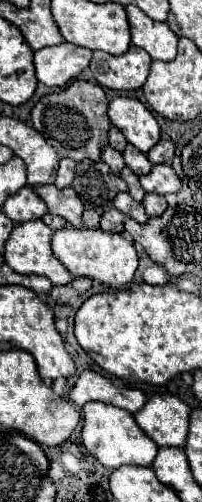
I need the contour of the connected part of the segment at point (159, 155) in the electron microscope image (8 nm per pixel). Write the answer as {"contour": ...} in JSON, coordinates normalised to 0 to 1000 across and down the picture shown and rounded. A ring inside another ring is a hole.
{"contour":[[[802,275],[723,311],[733,311],[733,319],[752,327],[842,327],[851,311],[861,311],[861,287],[851,287],[851,279]]]}

